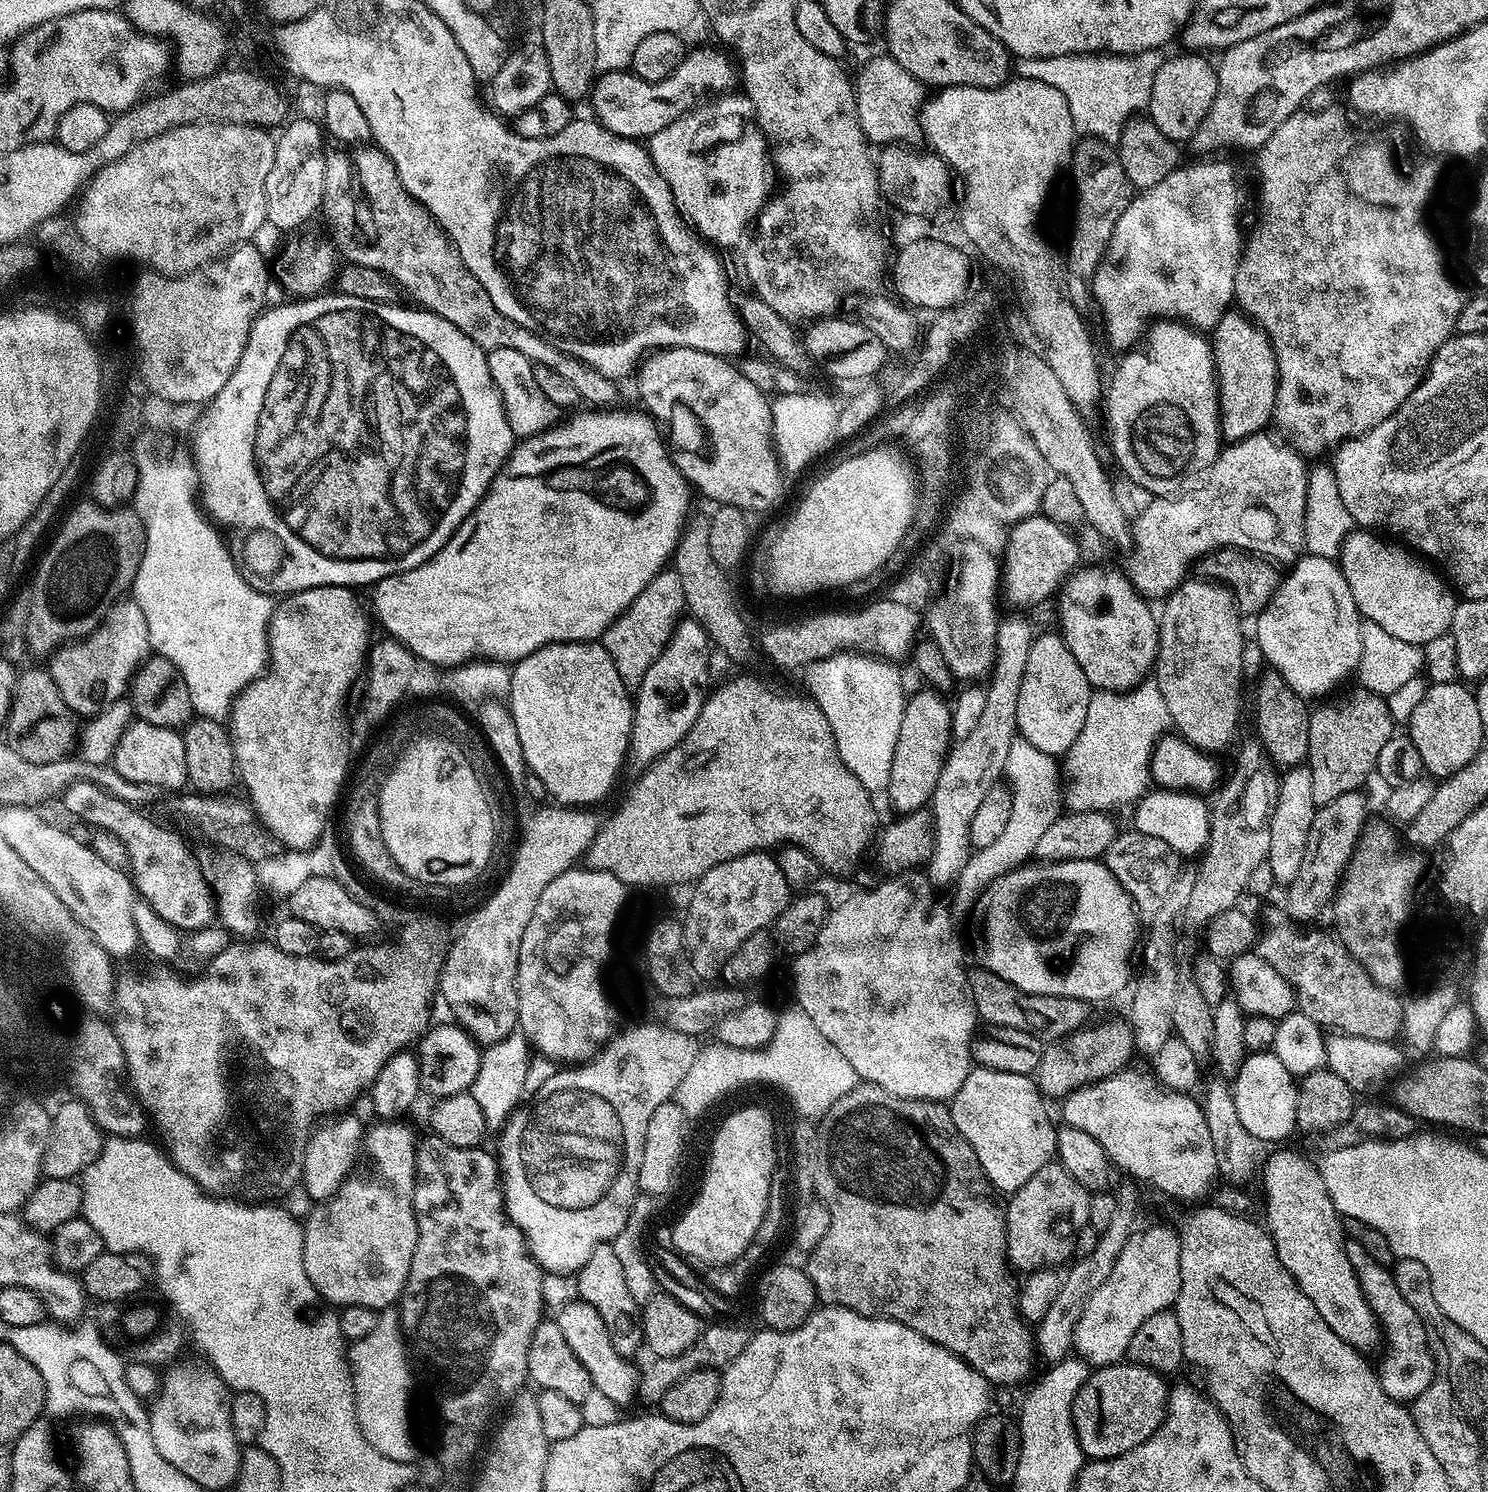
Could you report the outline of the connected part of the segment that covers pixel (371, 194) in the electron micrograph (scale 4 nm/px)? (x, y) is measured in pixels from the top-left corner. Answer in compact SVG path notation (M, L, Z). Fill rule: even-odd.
M364 146L353 152L356 153L352 156L352 165L345 172L340 172L337 176L329 174L326 178L326 194L322 209L322 216L333 224L330 239L339 255L343 259L345 256L348 264L373 268L386 274L390 279L395 280L401 289L406 292L408 290L409 294L417 300L413 300L417 305L458 326L458 330L462 330L462 334L466 334L466 338L473 340L478 347L484 349L485 353L490 350L518 350L526 354L526 358L530 358L533 364L550 366L550 370L555 370L561 378L567 378L574 385L574 390L578 390L580 399L585 405L602 406L598 404L615 402L617 381L594 370L594 366L558 350L558 346L545 340L536 331L531 332L526 330L526 326L518 326L518 322L506 318L506 314L496 309L494 302L490 302L490 294L486 294L482 282L478 282L478 278L470 274L470 270L456 253L452 241L441 231L436 220L408 193L406 186L402 186L398 178L398 170L394 170L394 162L390 162L387 154L375 146Z

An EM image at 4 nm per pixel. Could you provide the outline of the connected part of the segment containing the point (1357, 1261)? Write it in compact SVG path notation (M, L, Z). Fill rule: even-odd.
M1345 1239L1346 1258L1350 1258L1350 1266L1356 1268L1356 1277L1364 1291L1364 1297L1375 1312L1383 1335L1388 1340L1388 1357L1378 1366L1378 1375L1382 1390L1390 1394L1390 1398L1401 1402L1411 1402L1430 1386L1436 1373L1436 1360L1432 1357L1430 1342L1426 1338L1426 1326L1422 1326L1422 1318L1414 1314L1414 1309L1402 1298L1398 1286L1394 1282L1391 1271L1385 1265L1374 1262L1370 1254L1354 1239Z

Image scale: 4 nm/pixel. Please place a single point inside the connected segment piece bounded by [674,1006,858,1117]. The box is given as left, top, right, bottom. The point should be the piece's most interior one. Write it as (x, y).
(798, 1049)

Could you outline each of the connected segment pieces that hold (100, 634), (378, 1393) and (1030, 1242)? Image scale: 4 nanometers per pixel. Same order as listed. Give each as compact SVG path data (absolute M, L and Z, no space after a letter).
M124 598L108 609L89 636L71 641L51 653L49 660L52 661L46 664L46 671L69 713L91 718L127 693L132 673L151 652L150 630L146 630L142 606L138 606L135 599Z
M392 1310L381 1311L374 1330L355 1341L347 1349L347 1354L348 1367L352 1369L356 1417L366 1442L370 1442L378 1454L394 1458L394 1462L413 1463L417 1459L416 1440L412 1437L412 1420L408 1417L413 1369L410 1367L410 1356L398 1325L397 1313Z
M1058 1162L1042 1166L1030 1182L1026 1182L1017 1192L1011 1193L1006 1200L1004 1225L1006 1226L1006 1246L1008 1247L1008 1263L1020 1274L1039 1272L1045 1266L1055 1265L1055 1260L1064 1260L1073 1255L1076 1247L1076 1229L1088 1223L1090 1214L1090 1193L1083 1188L1074 1178L1070 1178L1068 1171Z

